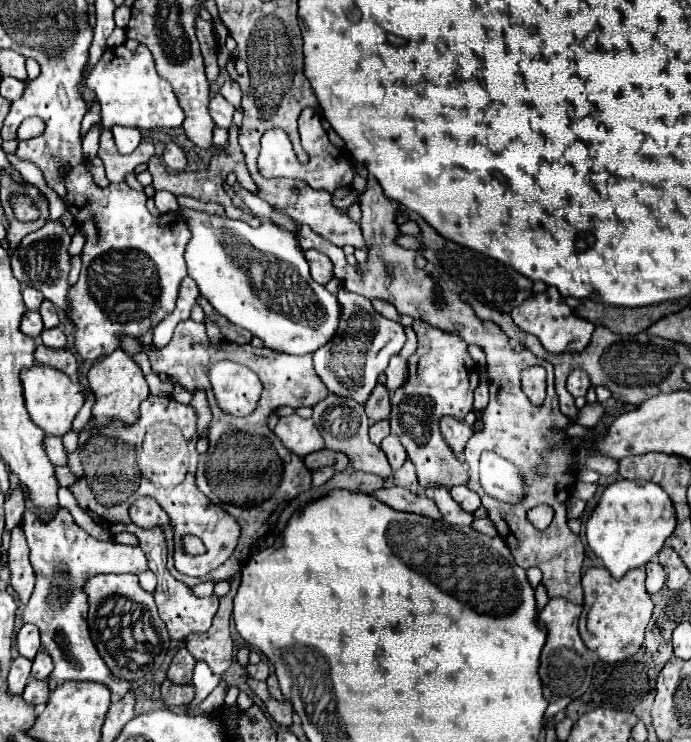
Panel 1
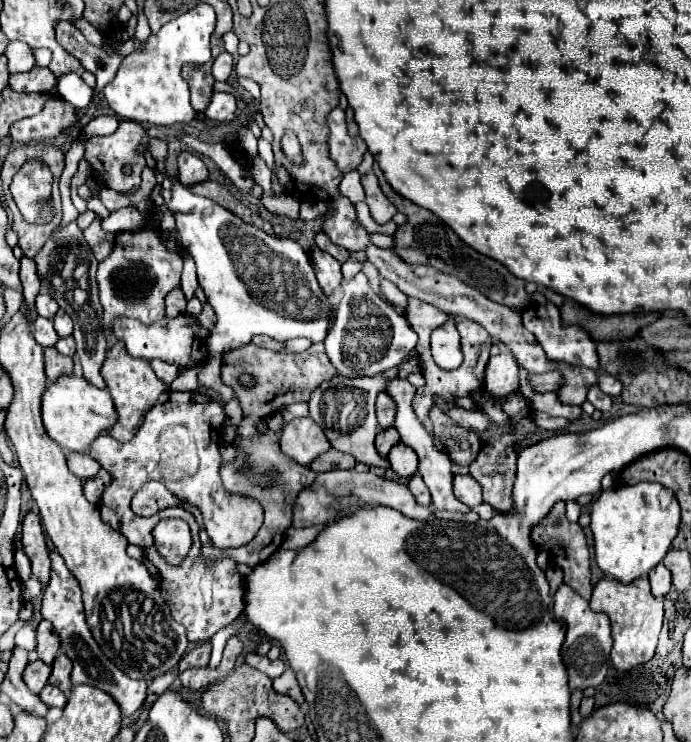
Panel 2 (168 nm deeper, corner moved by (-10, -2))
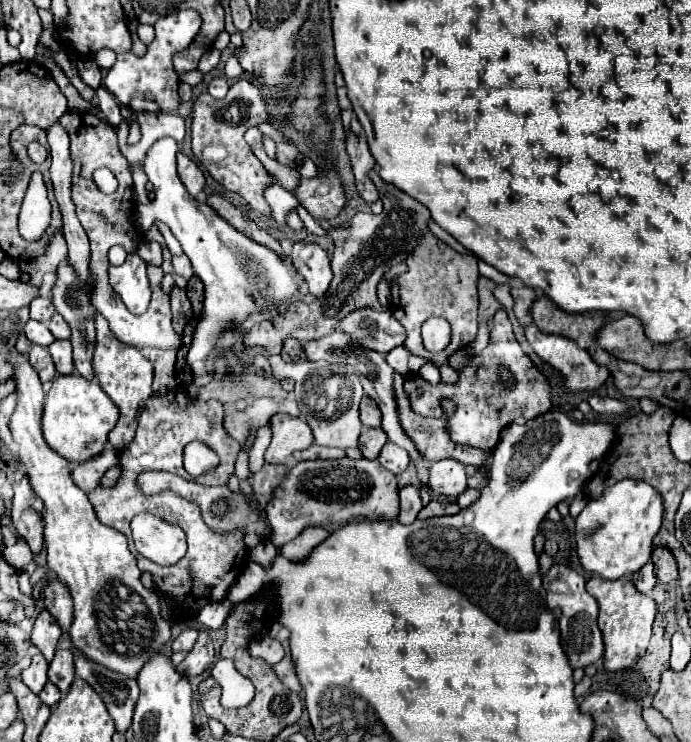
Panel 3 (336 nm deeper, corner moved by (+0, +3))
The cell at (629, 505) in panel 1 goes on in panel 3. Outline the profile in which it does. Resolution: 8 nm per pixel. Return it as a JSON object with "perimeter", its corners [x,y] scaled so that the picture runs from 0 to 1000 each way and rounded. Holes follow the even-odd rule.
{"perimeter":[[[903,646],[877,662],[865,673],[854,673],[845,689],[834,697],[834,745],[839,761],[851,772],[863,772],[874,780],[897,780],[906,772],[920,772],[941,756],[944,726],[955,716],[961,694],[958,667],[923,646]]]}

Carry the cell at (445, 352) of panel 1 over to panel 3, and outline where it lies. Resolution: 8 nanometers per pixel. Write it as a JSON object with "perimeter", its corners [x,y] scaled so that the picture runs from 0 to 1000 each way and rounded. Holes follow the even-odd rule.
{"perimeter":[[[614,317],[605,325],[605,333],[596,344],[588,349],[590,365],[585,371],[576,371],[570,381],[564,384],[567,392],[567,425],[579,433],[579,438],[588,443],[588,468],[599,476],[614,481],[616,487],[628,492],[643,492],[648,489],[648,481],[657,478],[660,473],[677,468],[692,446],[692,392],[689,392],[689,379],[695,373],[689,349],[677,344],[660,341],[654,333],[631,322],[628,317]],[[622,427],[643,427],[651,441],[654,441],[654,460],[651,465],[628,478],[619,476],[611,468],[611,454],[608,454],[608,438],[622,430]]]}

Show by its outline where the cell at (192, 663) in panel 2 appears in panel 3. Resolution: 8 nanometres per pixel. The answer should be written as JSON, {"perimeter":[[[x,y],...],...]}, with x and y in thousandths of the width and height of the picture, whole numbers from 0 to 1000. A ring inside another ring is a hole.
{"perimeter":[[[269,845],[269,848],[249,864],[249,877],[252,877],[252,880],[258,880],[258,877],[272,880],[272,877],[281,872],[284,864],[287,864],[287,848]]]}

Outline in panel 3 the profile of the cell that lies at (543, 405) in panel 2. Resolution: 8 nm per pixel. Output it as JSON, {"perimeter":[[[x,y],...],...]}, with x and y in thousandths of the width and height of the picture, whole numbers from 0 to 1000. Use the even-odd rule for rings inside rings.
{"perimeter":[[[729,416],[718,419],[712,430],[709,462],[695,476],[680,481],[680,489],[663,500],[666,513],[660,519],[622,519],[608,505],[585,508],[585,527],[593,532],[596,549],[602,557],[614,562],[640,562],[640,538],[651,538],[660,543],[660,557],[648,562],[648,581],[651,589],[666,600],[695,602],[695,605],[715,605],[724,589],[724,581],[738,573],[747,562],[773,565],[787,559],[799,551],[799,522],[793,511],[776,497],[767,481],[755,473],[753,462],[741,449],[741,438]],[[721,495],[738,495],[744,500],[744,527],[715,527],[715,500]]]}

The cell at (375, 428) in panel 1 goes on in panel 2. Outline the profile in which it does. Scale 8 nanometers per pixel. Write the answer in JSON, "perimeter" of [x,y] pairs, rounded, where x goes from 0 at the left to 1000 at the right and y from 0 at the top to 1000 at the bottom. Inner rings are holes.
{"perimeter":[[[556,577],[544,588],[544,606],[547,606],[547,612],[553,617],[559,617],[562,609],[564,609],[564,604],[570,598],[576,598],[576,596],[579,596],[579,588],[573,588],[573,577]]]}

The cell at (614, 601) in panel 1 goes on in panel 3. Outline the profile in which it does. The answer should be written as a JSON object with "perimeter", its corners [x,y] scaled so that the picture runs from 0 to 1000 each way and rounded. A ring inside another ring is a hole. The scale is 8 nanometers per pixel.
{"perimeter":[[[857,778],[848,786],[848,796],[865,810],[868,815],[868,832],[865,832],[865,845],[874,858],[874,902],[877,904],[897,904],[915,899],[935,877],[941,850],[944,850],[944,837],[949,829],[949,813],[926,799],[915,783],[909,780],[871,780],[871,778]]]}

